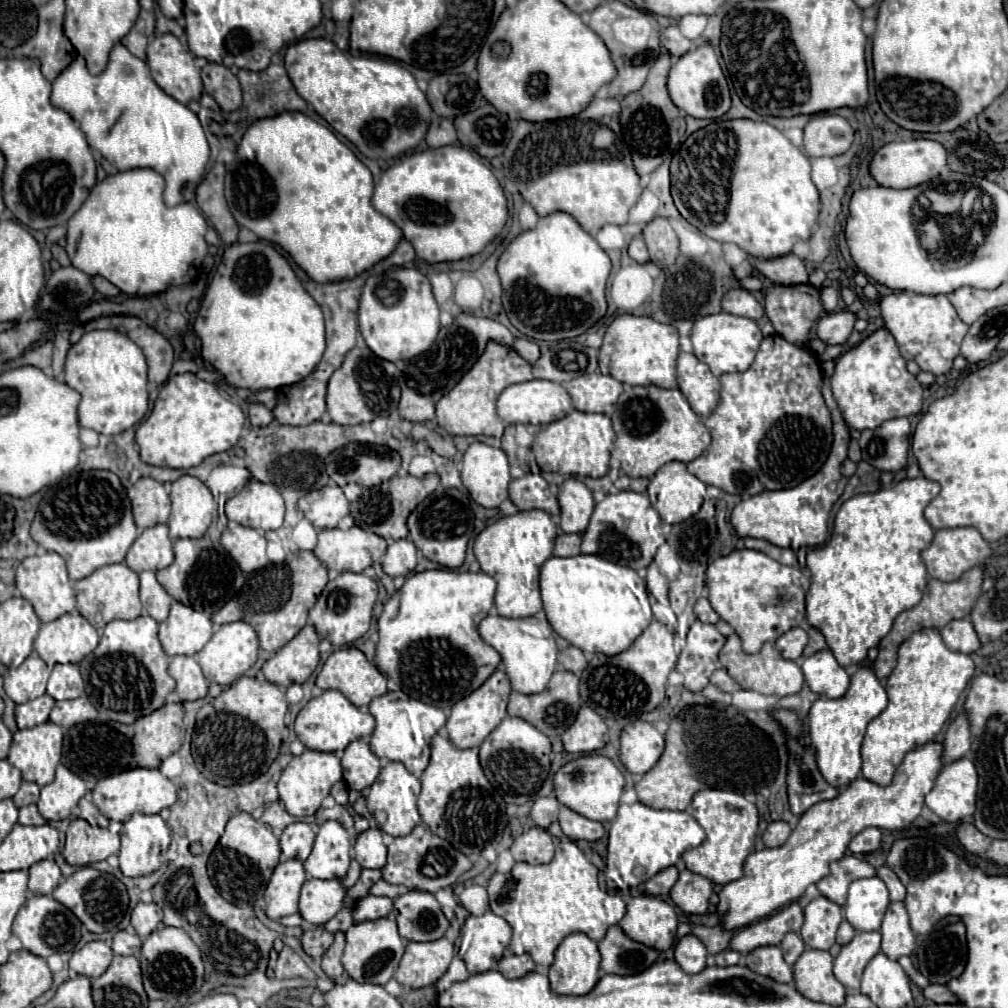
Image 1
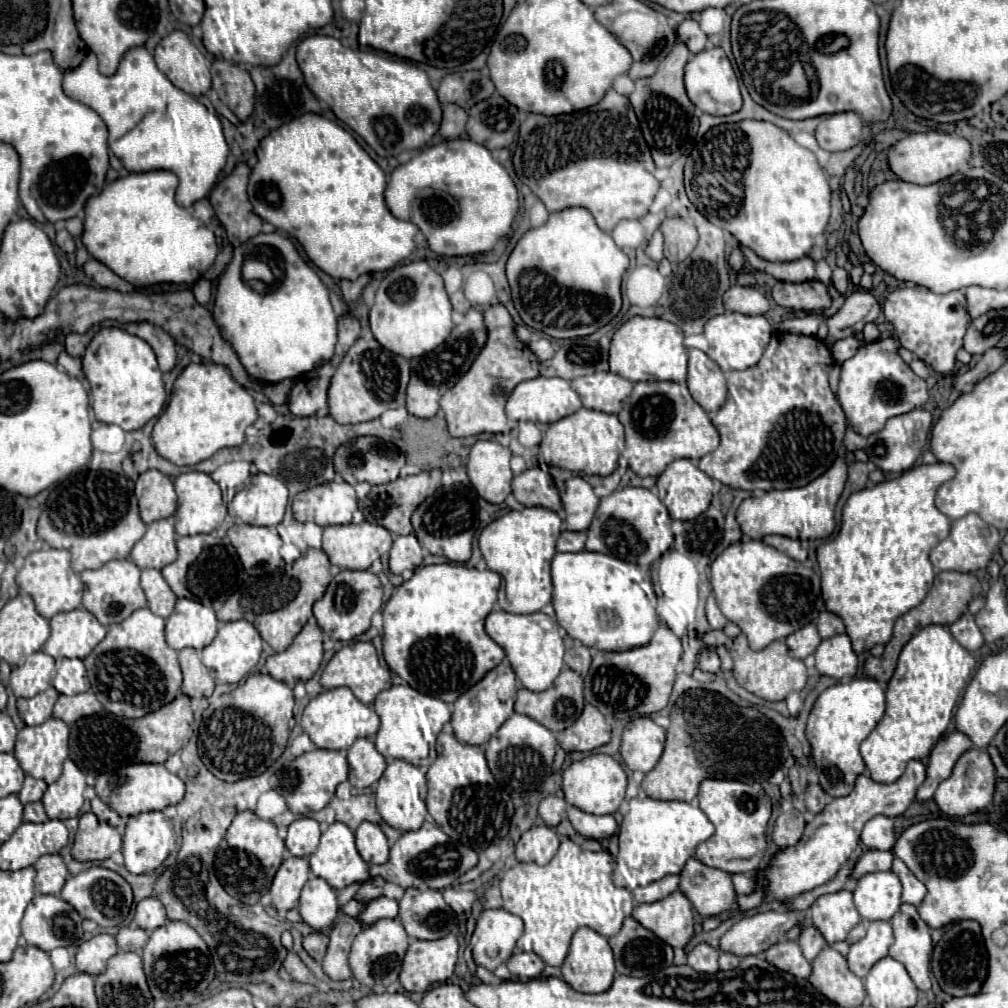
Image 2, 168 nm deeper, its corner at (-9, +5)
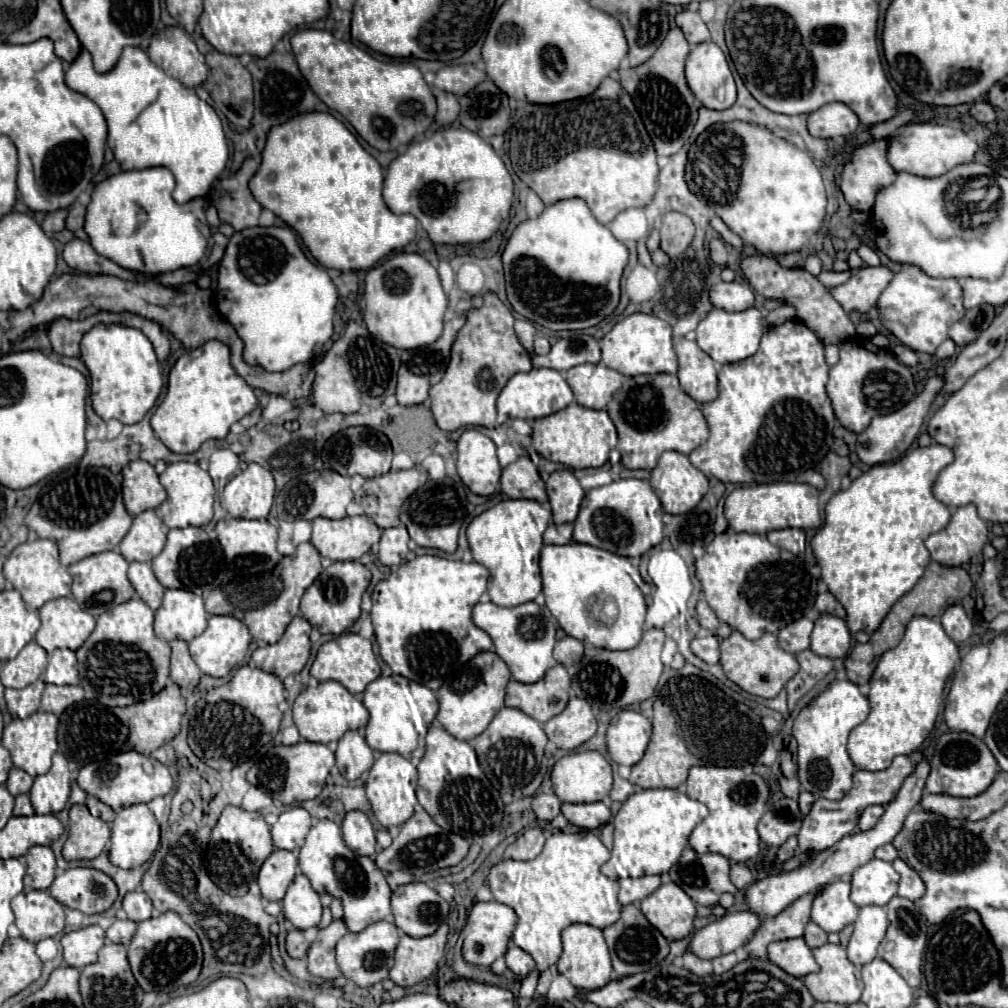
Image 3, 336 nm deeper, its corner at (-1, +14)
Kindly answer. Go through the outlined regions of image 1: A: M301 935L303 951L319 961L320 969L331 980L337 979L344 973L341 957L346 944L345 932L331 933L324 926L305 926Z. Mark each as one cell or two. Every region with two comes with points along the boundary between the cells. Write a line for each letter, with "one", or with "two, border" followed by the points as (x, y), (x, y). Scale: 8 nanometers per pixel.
A: two, border (334, 934), (332, 942), (319, 961)

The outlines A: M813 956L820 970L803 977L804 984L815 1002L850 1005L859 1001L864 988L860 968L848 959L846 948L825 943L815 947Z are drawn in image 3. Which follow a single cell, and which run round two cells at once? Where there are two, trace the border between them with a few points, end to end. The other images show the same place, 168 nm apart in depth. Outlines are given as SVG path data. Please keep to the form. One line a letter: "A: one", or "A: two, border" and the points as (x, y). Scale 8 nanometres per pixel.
A: one

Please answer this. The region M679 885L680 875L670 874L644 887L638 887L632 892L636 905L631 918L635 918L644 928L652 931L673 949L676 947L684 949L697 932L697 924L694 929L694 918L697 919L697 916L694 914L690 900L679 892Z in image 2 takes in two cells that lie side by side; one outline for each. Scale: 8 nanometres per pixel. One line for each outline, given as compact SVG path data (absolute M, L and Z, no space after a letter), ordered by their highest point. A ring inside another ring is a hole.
M670 874L664 876L661 880L656 880L651 884L647 884L644 887L638 887L633 890L633 899L636 904L656 902L656 900L662 900L667 898L672 892L679 890L680 875Z
M679 890L672 892L667 898L656 900L656 902L636 904L631 918L635 918L644 928L652 931L673 949L676 947L684 949L697 932L697 924L694 929L694 918L697 919L697 916L694 914L692 903Z

